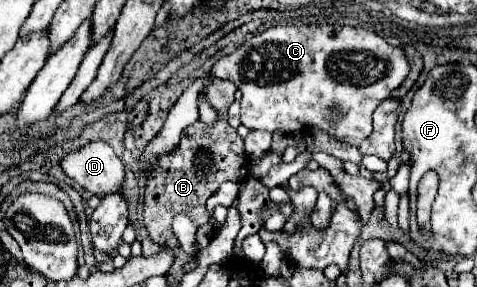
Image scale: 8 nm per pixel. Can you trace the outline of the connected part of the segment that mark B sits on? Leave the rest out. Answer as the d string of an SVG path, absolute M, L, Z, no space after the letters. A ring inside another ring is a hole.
M215 80L207 86L205 94L211 106L219 112L219 122L215 126L205 126L201 122L191 124L183 136L179 146L157 160L157 166L151 170L145 186L145 204L143 204L143 224L149 232L149 238L163 248L179 248L179 240L173 234L173 218L177 214L187 214L195 226L203 226L209 220L205 212L205 202L219 190L219 186L227 180L243 182L249 172L249 160L243 152L243 138L237 134L233 126L227 122L227 112L231 102L235 101L235 84L227 80ZM205 152L209 152L211 162L205 164Z

